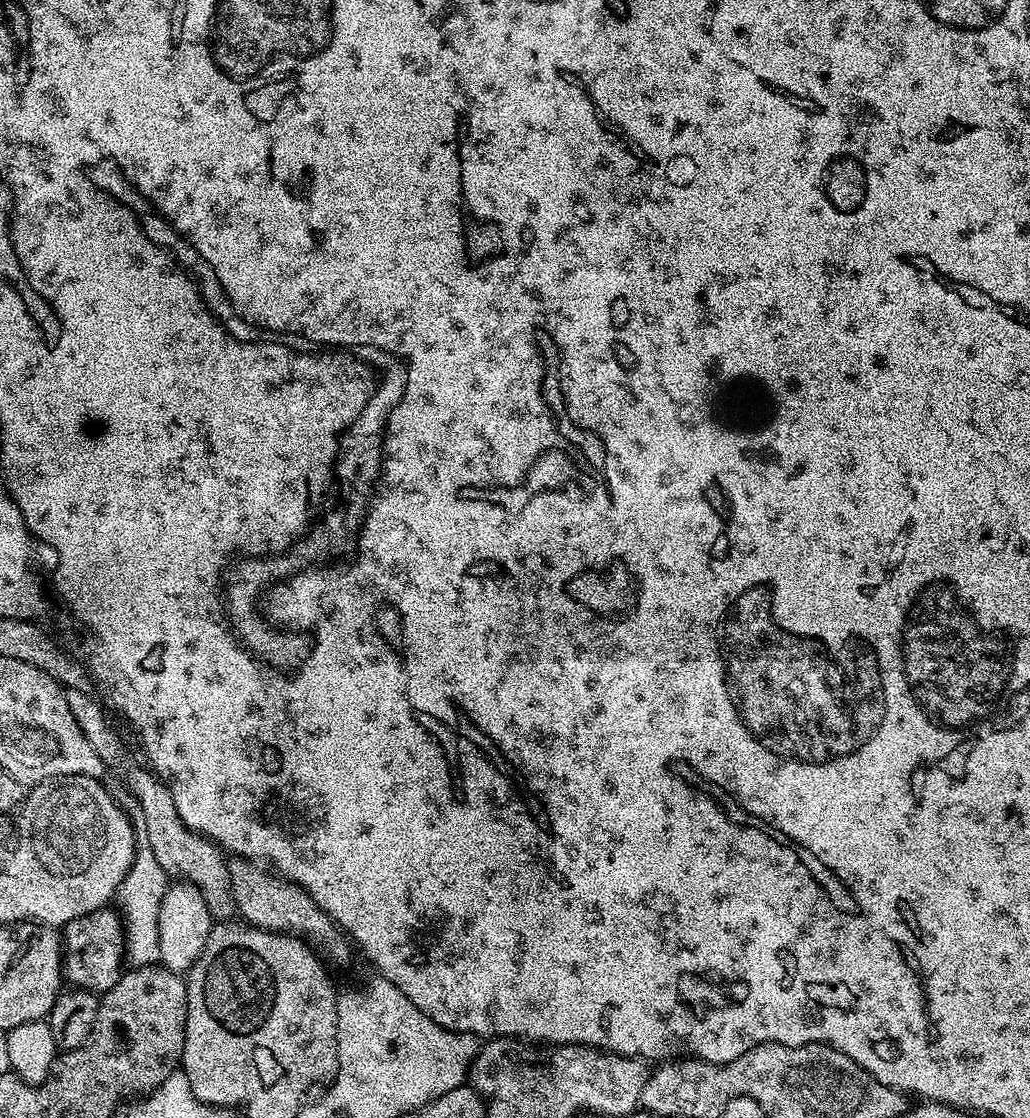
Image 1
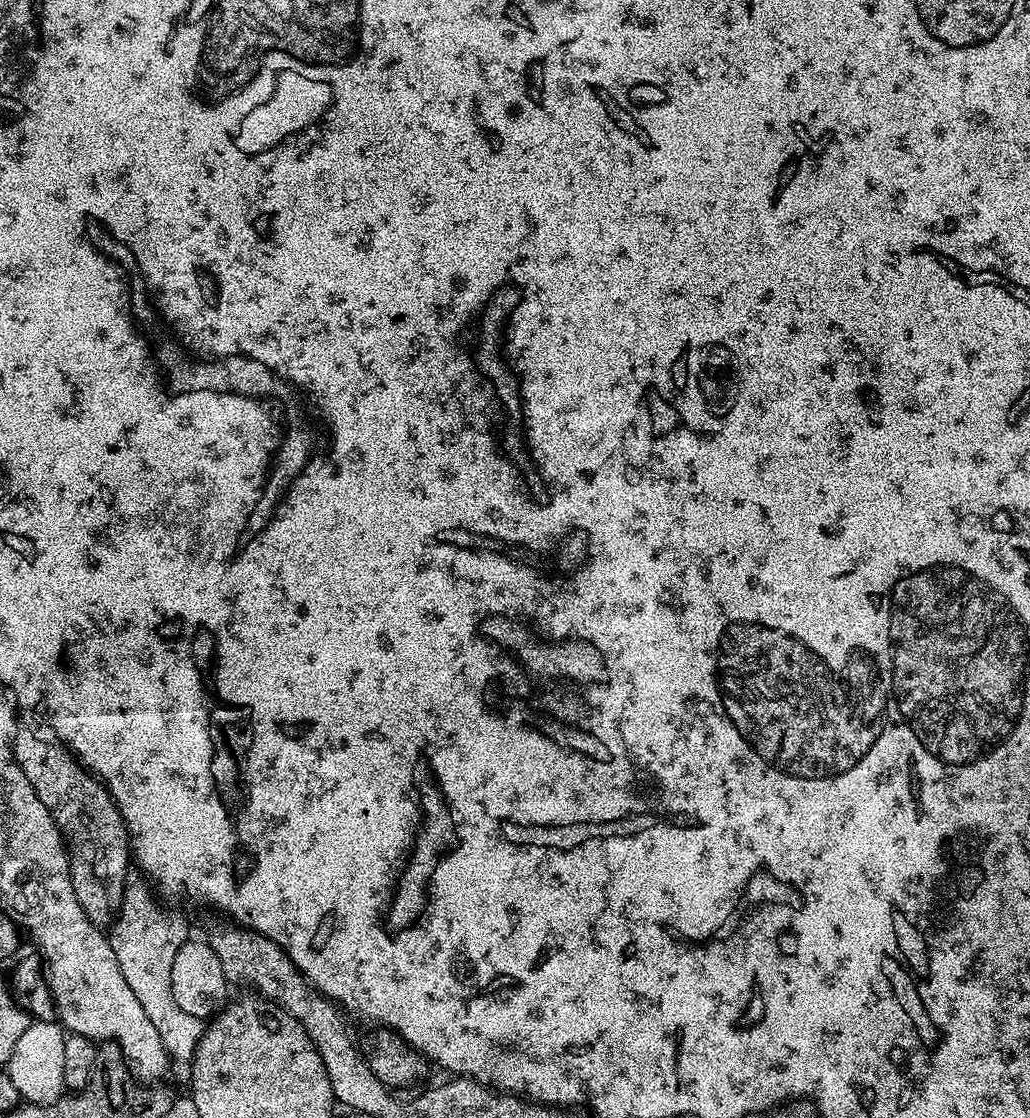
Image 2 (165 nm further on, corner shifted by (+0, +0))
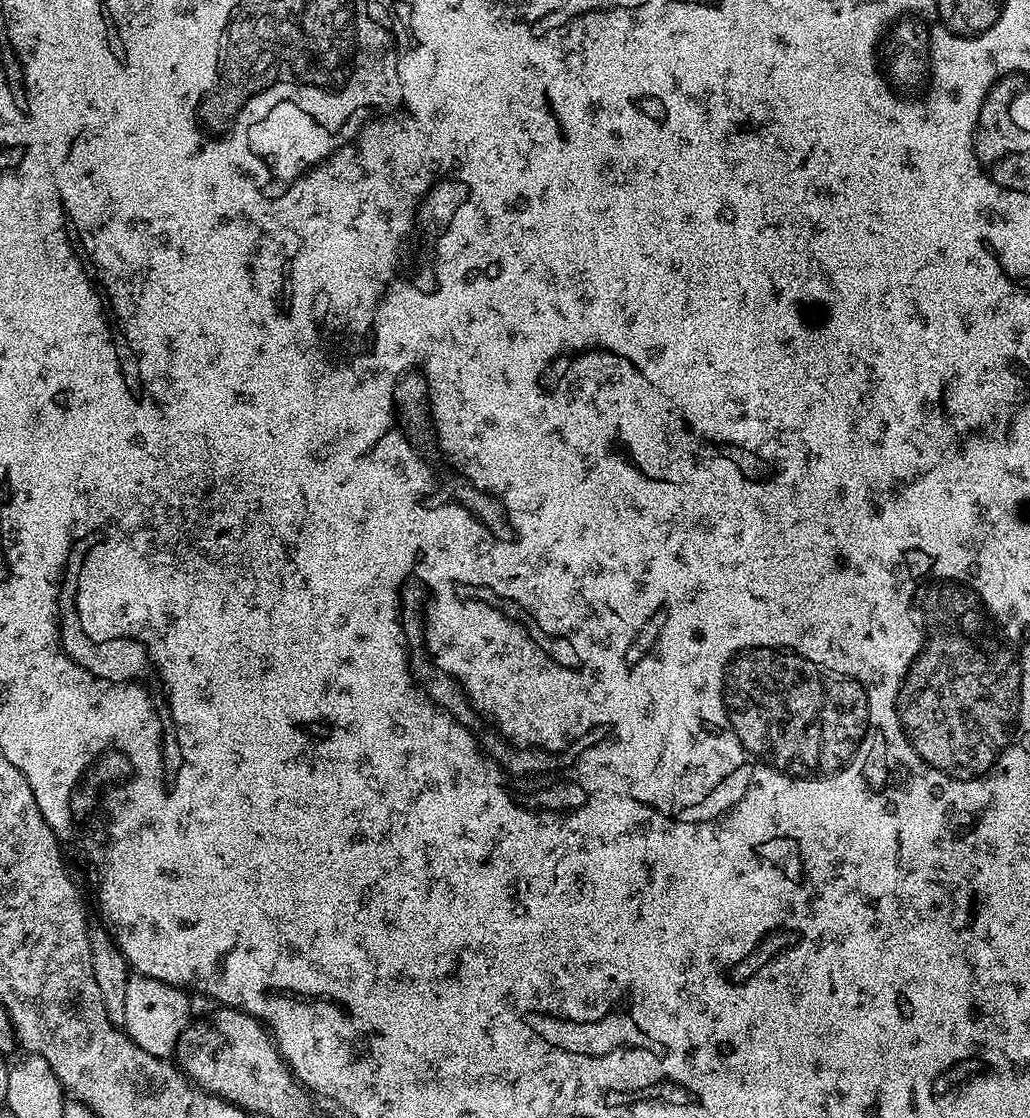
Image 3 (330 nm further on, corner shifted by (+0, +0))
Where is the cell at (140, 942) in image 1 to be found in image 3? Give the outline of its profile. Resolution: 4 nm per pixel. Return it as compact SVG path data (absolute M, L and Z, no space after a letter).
M139 974L129 977L123 1006L122 1028L125 1035L148 1054L154 1054L160 1059L169 1059L175 1053L178 1038L192 1018L187 996L189 995L183 989L163 984L160 980Z

